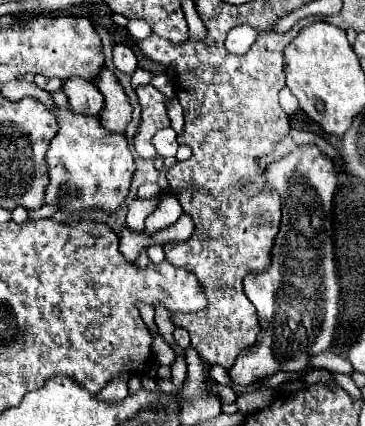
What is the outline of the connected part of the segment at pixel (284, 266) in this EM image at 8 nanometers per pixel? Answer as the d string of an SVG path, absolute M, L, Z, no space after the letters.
M300 145L284 159L272 163L266 169L268 183L282 197L282 221L272 247L272 261L264 273L248 273L244 277L244 295L256 307L258 323L264 333L252 347L244 349L230 369L234 387L250 385L258 379L270 377L278 371L294 371L308 367L310 357L324 353L334 343L334 333L340 315L340 285L334 263L334 243L332 243L332 197L338 185L336 173L332 171L332 161L320 153L316 145Z

